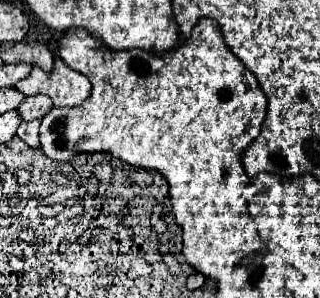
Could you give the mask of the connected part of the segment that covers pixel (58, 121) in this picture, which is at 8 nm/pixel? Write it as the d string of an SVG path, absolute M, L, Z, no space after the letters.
M201 18L195 28L193 28L193 34L185 40L183 46L179 46L177 50L169 50L165 52L163 56L161 54L151 54L151 52L145 52L145 50L127 50L127 52L113 52L109 50L99 38L95 38L93 34L89 34L85 28L69 28L61 42L59 42L59 56L77 72L85 74L89 80L91 80L91 96L77 108L51 108L45 116L43 116L43 122L41 122L41 130L39 130L39 136L41 136L41 148L45 150L45 154L53 160L71 160L75 154L79 152L111 152L115 158L121 158L125 162L129 162L131 166L141 166L141 168L149 168L149 170L159 170L167 182L169 182L169 194L171 194L171 202L173 202L173 214L175 214L175 220L177 224L183 228L183 256L185 260L197 270L201 272L203 276L207 278L213 278L213 280L219 280L221 272L225 270L231 270L239 264L239 260L245 260L253 250L251 250L251 244L257 236L255 228L253 228L253 220L247 212L247 202L243 198L243 188L249 184L249 178L241 166L241 154L243 150L257 138L257 134L261 132L261 124L265 120L265 108L267 108L267 100L265 100L265 94L261 90L261 86L257 84L257 78L255 74L251 74L245 64L235 58L235 54L227 48L225 40L223 40L223 34L221 34L221 26L219 22L211 20L211 18Z

